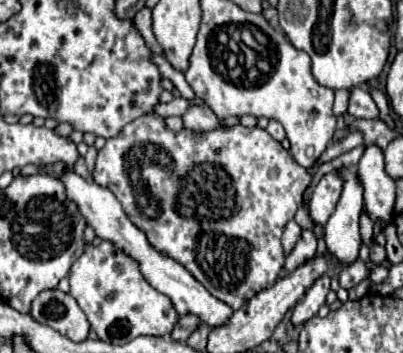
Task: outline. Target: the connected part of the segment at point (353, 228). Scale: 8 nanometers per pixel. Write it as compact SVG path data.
M348 166L338 168L338 174L344 182L340 200L336 204L334 214L324 226L328 252L342 264L350 264L358 258L358 250L362 246L360 240L360 214L364 208L364 188L356 172Z

